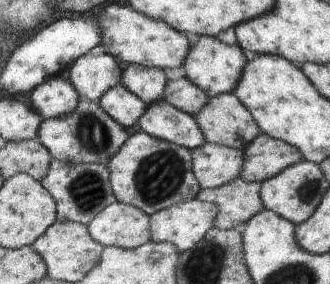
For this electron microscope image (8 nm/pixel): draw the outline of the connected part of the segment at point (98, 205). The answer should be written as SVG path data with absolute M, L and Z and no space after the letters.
M52 159L48 173L40 183L55 199L58 220L78 222L87 226L100 210L117 201L111 188L109 175L108 168L99 163L63 162Z

